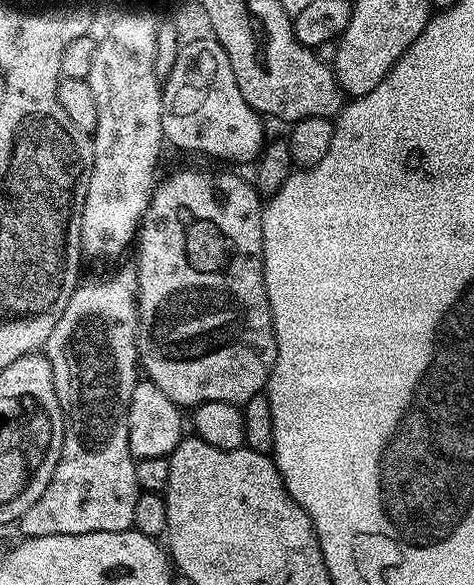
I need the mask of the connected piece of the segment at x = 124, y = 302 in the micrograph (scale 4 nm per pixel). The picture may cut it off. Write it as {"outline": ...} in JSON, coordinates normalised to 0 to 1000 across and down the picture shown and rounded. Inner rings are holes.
{"outline":[[[281,453],[257,455],[251,462],[241,462],[234,468],[224,468],[217,475],[207,475],[200,482],[175,480],[158,489],[148,503],[143,520],[135,520],[135,533],[127,547],[118,547],[118,561],[110,561],[110,574],[101,574],[93,593],[99,615],[110,622],[110,643],[114,644],[114,662],[122,689],[131,699],[131,723],[135,725],[135,745],[131,747],[131,778],[118,793],[118,807],[110,807],[110,821],[101,821],[101,834],[93,834],[93,843],[84,846],[84,855],[51,875],[51,882],[38,887],[34,899],[57,920],[76,916],[160,916],[177,909],[253,909],[281,901],[278,874],[287,868],[287,855],[295,843],[291,822],[287,821],[287,788],[274,773],[274,754],[270,752],[270,718],[266,716],[266,692],[274,689],[274,672],[278,663],[295,651],[295,621],[291,617],[291,465]]]}

